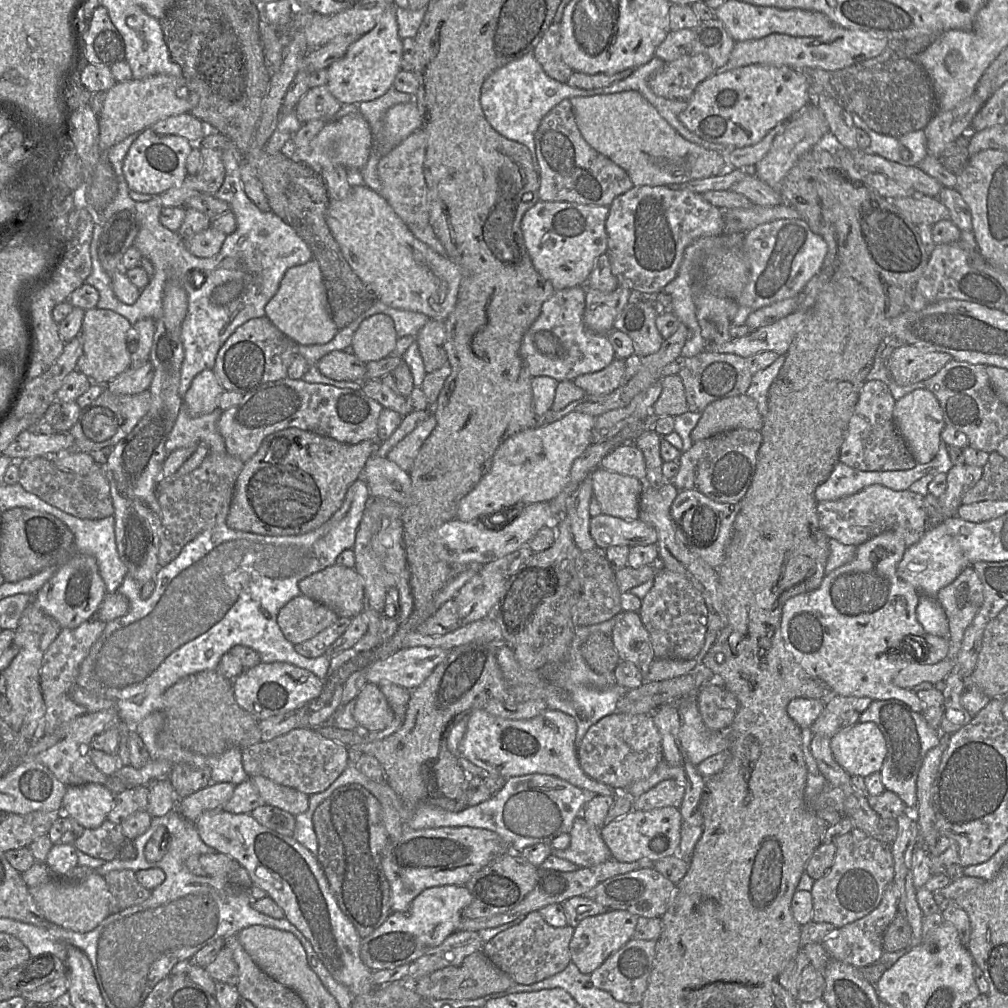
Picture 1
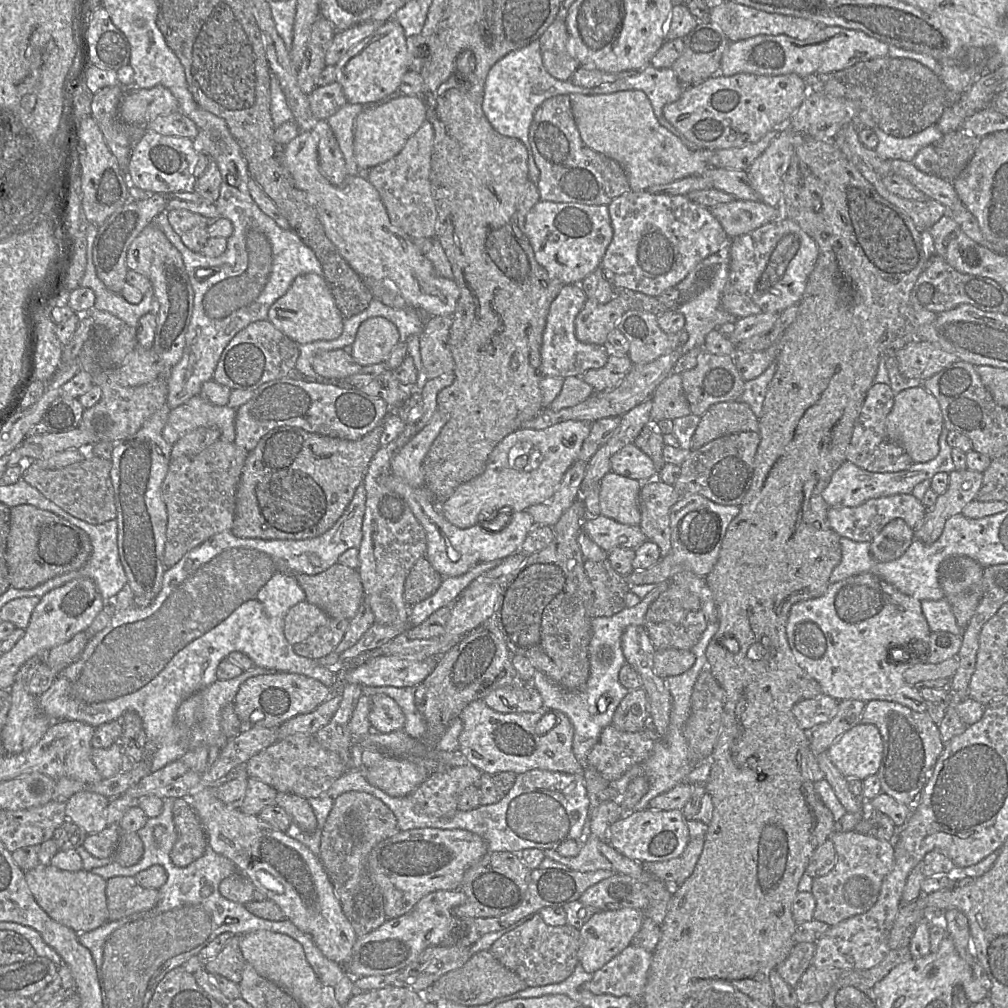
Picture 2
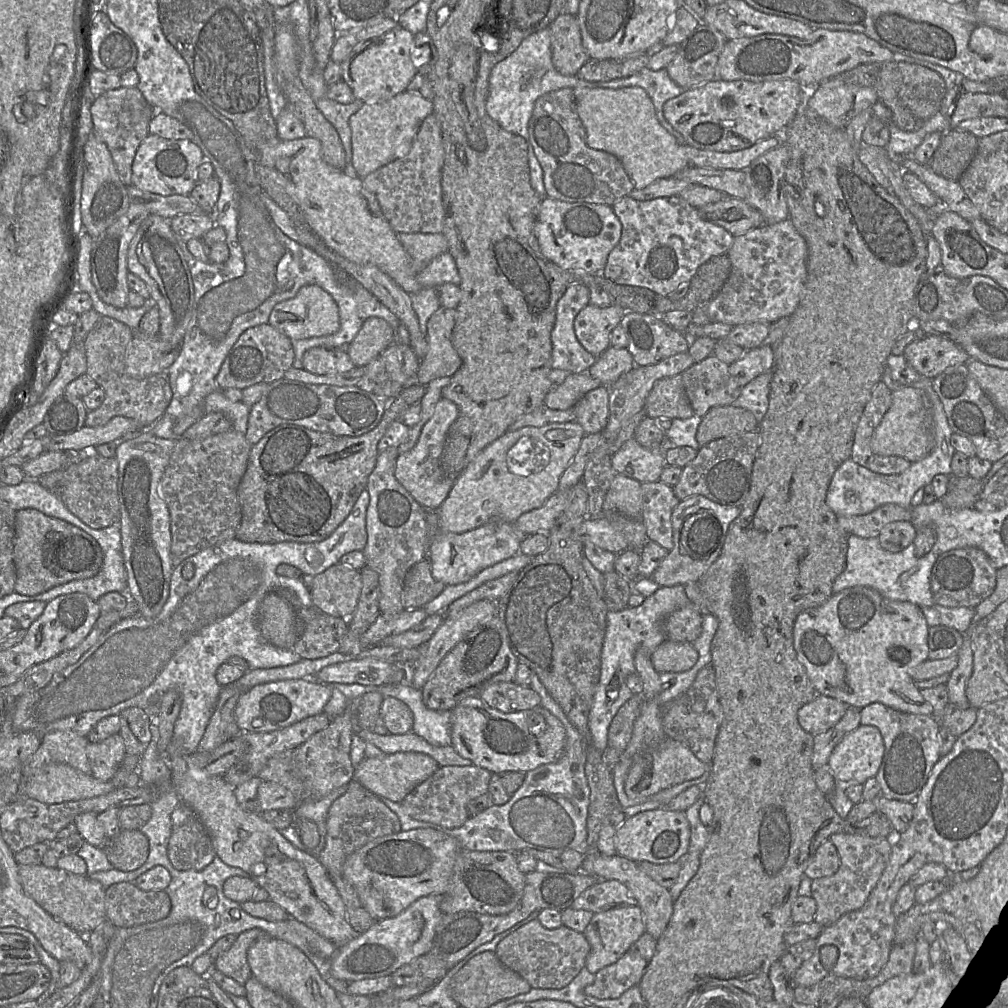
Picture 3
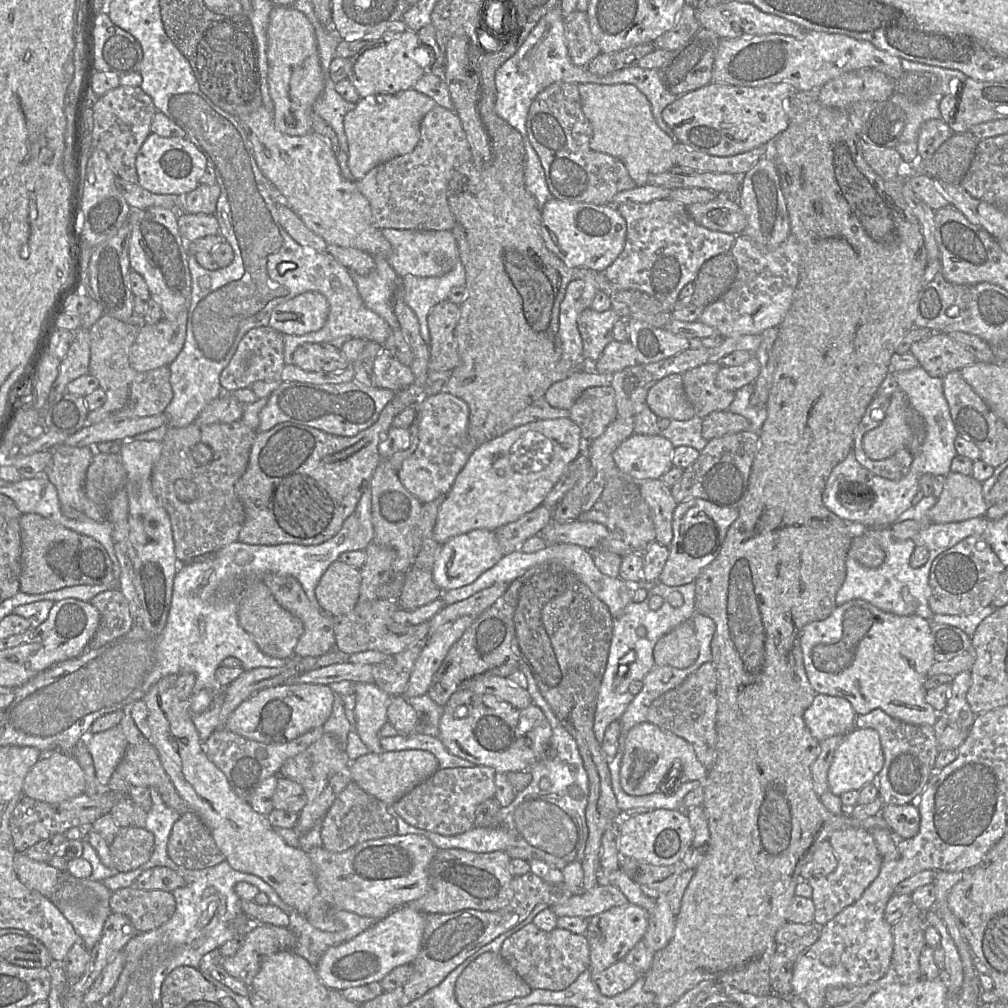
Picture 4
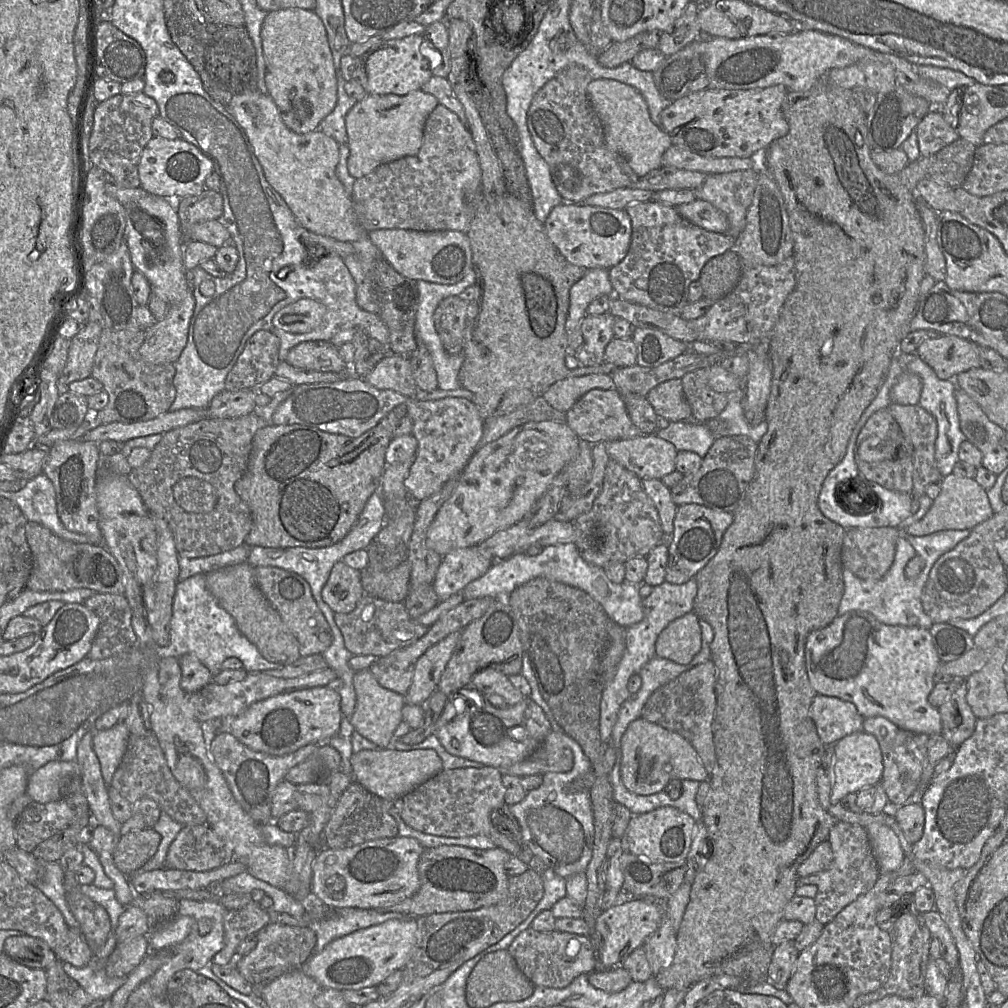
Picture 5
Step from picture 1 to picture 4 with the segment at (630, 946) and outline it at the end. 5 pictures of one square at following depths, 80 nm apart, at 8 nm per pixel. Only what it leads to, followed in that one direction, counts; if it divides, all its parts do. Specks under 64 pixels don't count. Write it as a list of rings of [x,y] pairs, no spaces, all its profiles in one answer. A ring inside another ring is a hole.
[[[624,959],[614,963],[607,969],[592,974],[592,979],[602,995],[616,996],[629,989],[640,974]]]

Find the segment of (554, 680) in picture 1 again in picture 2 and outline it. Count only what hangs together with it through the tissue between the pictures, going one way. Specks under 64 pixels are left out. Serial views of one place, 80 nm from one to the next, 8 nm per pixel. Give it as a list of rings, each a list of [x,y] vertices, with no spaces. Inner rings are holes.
[[[669,582],[658,583],[657,587],[646,595],[638,605],[630,608],[625,607],[610,617],[592,619],[592,637],[588,648],[590,674],[583,689],[578,691],[564,690],[538,670],[532,677],[530,684],[541,695],[543,707],[561,711],[570,719],[574,730],[572,750],[581,765],[586,765],[588,753],[597,743],[603,729],[611,725],[616,708],[629,692],[619,682],[619,671],[626,663],[621,646],[622,635],[628,626],[644,626],[648,608],[668,586]]]

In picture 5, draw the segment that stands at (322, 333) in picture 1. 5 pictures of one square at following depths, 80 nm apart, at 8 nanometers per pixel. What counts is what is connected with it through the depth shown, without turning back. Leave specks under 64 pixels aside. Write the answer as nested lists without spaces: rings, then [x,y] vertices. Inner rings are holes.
[[[301,298],[280,309],[273,317],[274,328],[289,333],[307,333],[320,325],[326,307],[310,298]]]

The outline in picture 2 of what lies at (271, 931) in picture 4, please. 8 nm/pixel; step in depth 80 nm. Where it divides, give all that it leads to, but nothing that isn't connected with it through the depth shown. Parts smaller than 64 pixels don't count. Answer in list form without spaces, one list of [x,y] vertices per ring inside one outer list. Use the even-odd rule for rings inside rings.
[[[233,936],[214,959],[205,963],[204,969],[208,973],[240,983],[246,962],[240,949],[240,936]]]

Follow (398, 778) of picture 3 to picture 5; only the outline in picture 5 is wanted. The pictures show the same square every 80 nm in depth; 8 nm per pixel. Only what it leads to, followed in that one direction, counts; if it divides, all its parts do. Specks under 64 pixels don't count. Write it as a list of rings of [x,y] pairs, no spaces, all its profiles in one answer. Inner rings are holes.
[[[391,744],[386,749],[362,750],[353,753],[350,762],[354,781],[359,783],[370,793],[392,802],[409,793],[414,788],[443,770],[442,761],[436,751],[432,749],[398,751],[395,750]]]

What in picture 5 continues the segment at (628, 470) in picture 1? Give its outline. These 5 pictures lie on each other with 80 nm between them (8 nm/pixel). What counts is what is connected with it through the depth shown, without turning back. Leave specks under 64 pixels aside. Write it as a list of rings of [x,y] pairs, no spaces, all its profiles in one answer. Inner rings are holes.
[[[655,433],[605,442],[606,452],[640,479],[662,479],[676,470],[678,451]]]

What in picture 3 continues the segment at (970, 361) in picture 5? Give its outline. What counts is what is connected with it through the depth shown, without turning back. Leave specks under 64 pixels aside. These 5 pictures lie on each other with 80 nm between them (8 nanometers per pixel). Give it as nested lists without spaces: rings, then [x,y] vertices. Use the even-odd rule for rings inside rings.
[[[935,334],[910,343],[903,355],[912,368],[928,379],[934,379],[946,369],[971,360],[958,344]]]

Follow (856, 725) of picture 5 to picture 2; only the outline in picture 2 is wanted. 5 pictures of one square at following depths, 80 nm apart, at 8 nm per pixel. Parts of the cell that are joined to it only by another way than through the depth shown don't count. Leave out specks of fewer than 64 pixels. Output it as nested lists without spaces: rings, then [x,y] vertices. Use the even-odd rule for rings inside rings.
[[[826,694],[813,699],[802,700],[793,706],[792,712],[806,732],[812,731],[820,724],[831,720],[836,714],[838,703],[836,699]]]

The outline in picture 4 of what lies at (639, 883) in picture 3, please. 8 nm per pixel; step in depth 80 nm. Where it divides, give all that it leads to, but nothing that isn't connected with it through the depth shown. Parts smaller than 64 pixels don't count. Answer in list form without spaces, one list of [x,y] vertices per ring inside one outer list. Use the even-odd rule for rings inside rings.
[[[621,868],[612,873],[601,872],[601,880],[618,887],[629,903],[647,911],[649,923],[642,939],[646,946],[653,952],[665,948],[671,941],[675,929],[675,916],[667,894],[634,882]]]

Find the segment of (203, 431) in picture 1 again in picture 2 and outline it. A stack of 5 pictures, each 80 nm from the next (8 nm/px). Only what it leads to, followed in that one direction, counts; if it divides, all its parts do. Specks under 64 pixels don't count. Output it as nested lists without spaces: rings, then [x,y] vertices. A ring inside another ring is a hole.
[[[197,395],[171,410],[162,436],[173,446],[180,437],[192,430],[215,427],[220,431],[221,439],[234,442],[235,418],[236,409],[228,405],[214,405]]]

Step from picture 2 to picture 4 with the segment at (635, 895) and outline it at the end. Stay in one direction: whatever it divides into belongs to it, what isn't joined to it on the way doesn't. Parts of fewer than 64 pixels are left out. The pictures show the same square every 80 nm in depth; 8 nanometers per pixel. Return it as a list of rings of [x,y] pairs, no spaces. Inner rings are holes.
[[[602,881],[588,891],[573,894],[565,902],[549,907],[557,917],[577,916],[590,919],[612,907],[626,903],[628,899],[618,887]]]

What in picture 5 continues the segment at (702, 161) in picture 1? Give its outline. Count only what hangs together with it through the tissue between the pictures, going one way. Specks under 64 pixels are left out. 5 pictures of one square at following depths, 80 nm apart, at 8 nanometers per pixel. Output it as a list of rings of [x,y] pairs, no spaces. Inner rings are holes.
[[[596,79],[588,84],[587,96],[601,120],[606,146],[623,156],[638,177],[661,167],[664,152],[673,144],[670,136],[652,122],[647,103],[637,89],[617,80]]]

